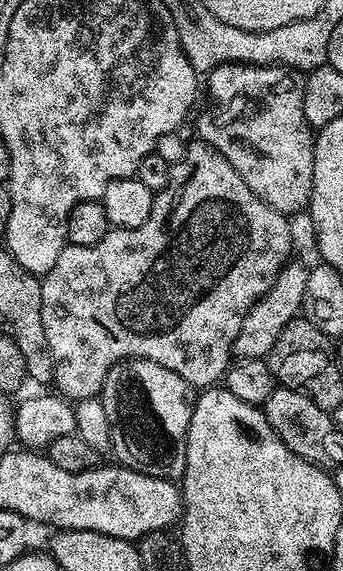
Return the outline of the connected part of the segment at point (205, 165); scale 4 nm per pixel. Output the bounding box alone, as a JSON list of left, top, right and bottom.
[41,143,291,403]

